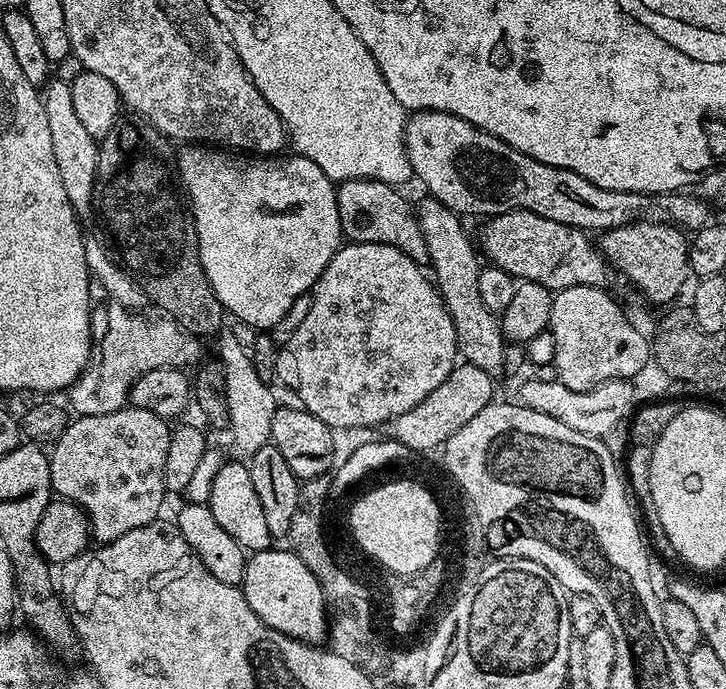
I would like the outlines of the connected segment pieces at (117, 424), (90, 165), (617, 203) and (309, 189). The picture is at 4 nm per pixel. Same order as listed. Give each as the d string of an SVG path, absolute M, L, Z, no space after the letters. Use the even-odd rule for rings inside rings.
M133 406L119 408L114 414L76 416L50 448L50 478L52 491L59 499L69 500L80 507L92 525L92 540L97 545L114 542L138 526L146 526L161 515L166 489L166 448L170 446L169 421L158 414Z
M53 77L49 79L43 95L44 109L49 123L50 140L53 143L54 160L58 165L62 186L66 196L78 214L91 211L96 187L97 154L99 143L88 134L75 113L74 102L71 101L71 83L65 79Z
M411 113L404 125L404 145L413 177L424 183L424 192L464 218L491 218L503 212L530 210L542 214L542 218L583 228L592 234L634 224L648 213L657 222L675 224L685 230L705 228L710 223L709 201L699 195L684 196L688 194L678 191L651 196L643 192L602 190L602 186L594 186L582 174L538 162L533 156L522 154L522 150L514 150L502 138L454 114Z
M184 146L180 157L175 157L174 164L178 169L178 180L190 201L190 211L196 223L196 249L200 252L202 270L206 270L206 278L218 298L218 302L224 307L229 317L242 323L248 323L257 330L272 330L276 323L291 310L299 296L307 297L315 289L320 276L326 270L330 258L342 246L342 233L340 230L340 215L338 214L338 202L336 201L337 185L310 158L305 156L289 155L289 160L272 158L253 158L248 154L237 154L232 150L221 150L216 146Z

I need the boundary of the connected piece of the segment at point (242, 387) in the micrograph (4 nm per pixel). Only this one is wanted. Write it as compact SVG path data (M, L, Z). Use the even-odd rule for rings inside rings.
M225 324L214 338L220 354L219 361L226 378L226 400L229 431L237 450L250 458L262 446L268 444L272 437L273 416L278 407L278 401L269 389L267 383L258 376L249 351L237 341L232 325Z

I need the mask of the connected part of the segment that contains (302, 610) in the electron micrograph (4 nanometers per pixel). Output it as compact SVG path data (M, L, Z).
M270 546L264 552L254 552L247 557L242 591L250 610L262 618L268 628L278 630L304 644L319 645L330 628L330 613L324 602L322 586L318 578L291 550L279 552Z

